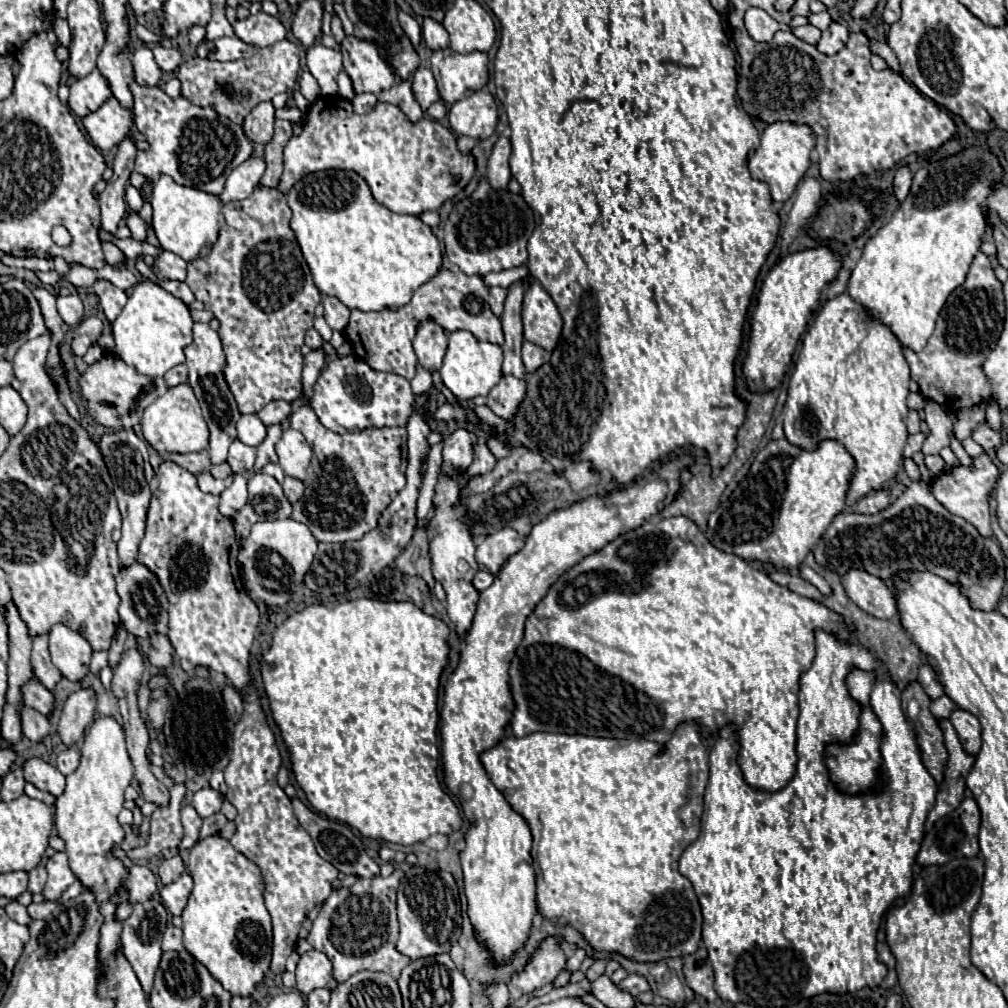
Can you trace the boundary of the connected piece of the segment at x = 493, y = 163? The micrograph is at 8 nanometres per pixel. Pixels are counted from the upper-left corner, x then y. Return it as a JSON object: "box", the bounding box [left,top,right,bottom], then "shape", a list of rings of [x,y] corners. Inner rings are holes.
{"box":[488,136,512,190],"shape":[[[500,136],[498,142],[494,144],[494,150],[492,150],[490,160],[488,160],[488,182],[496,190],[506,190],[508,182],[512,178],[510,164],[508,164],[510,154],[512,154],[510,140],[504,138],[504,136]]]}

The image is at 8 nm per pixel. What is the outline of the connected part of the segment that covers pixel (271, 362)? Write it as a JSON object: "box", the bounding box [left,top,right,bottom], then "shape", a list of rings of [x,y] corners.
{"box":[186,186,320,414],"shape":[[[258,186],[250,198],[222,206],[226,224],[210,254],[188,264],[186,284],[220,322],[218,336],[224,346],[224,378],[238,402],[240,414],[256,414],[272,400],[294,402],[302,394],[302,354],[304,332],[314,324],[314,308],[320,304],[320,290],[314,286],[310,268],[302,258],[300,246],[290,230],[292,210],[286,194],[276,188]]]}

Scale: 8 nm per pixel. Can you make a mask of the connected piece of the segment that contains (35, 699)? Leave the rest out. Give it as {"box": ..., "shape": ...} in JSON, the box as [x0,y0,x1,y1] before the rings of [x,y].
{"box":[22,678,54,716],"shape":[[[36,678],[34,682],[30,682],[30,686],[26,686],[26,690],[22,690],[24,696],[24,704],[38,710],[44,716],[50,716],[52,708],[54,708],[54,698],[50,694],[50,690],[46,690]]]}

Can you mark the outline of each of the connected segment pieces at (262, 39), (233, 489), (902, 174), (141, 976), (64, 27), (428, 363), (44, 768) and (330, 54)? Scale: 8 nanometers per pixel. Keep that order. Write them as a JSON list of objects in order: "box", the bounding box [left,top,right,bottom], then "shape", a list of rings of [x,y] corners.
[{"box":[234,12,286,48],"shape":[[[258,12],[246,20],[236,20],[234,32],[246,44],[252,44],[258,48],[266,48],[266,46],[272,46],[274,42],[286,40],[284,24],[278,18],[268,16],[264,12]]]},{"box":[220,474,248,518],"shape":[[[234,474],[232,484],[220,494],[220,514],[226,518],[232,518],[248,500],[246,490],[246,478],[240,474]]]},{"box":[894,166,912,202],"shape":[[[906,166],[898,168],[896,170],[896,176],[894,176],[894,196],[898,198],[898,202],[902,202],[908,192],[910,192],[910,184],[912,184],[912,174]]]},{"box":[122,898,168,994],"shape":[[[154,898],[144,904],[134,904],[132,916],[122,924],[122,928],[124,928],[122,930],[124,956],[132,964],[134,972],[142,984],[144,994],[150,994],[152,984],[154,984],[154,972],[156,972],[160,956],[162,956],[160,944],[162,944],[162,932],[166,930],[166,924],[168,924],[168,910],[162,906],[160,900],[154,900]]]},{"box":[54,18,72,48],"shape":[[[58,18],[58,20],[56,20],[56,26],[54,26],[54,30],[56,30],[56,36],[58,36],[60,44],[62,44],[62,46],[66,46],[66,48],[70,48],[72,36],[70,36],[68,22],[66,22],[66,20],[62,20],[62,18]]]},{"box":[414,320,448,372],"shape":[[[428,320],[420,324],[418,334],[414,338],[414,352],[418,356],[418,362],[428,372],[438,372],[442,368],[446,344],[448,344],[448,336],[436,322]]]},{"box":[24,758,66,796],"shape":[[[30,758],[24,762],[24,778],[26,782],[54,796],[60,796],[66,786],[66,778],[60,774],[60,770],[40,758]]]},{"box":[306,44,344,96],"shape":[[[316,44],[306,52],[306,66],[310,74],[318,80],[324,96],[334,96],[338,92],[336,76],[344,70],[340,50],[332,50],[322,44]]]}]

